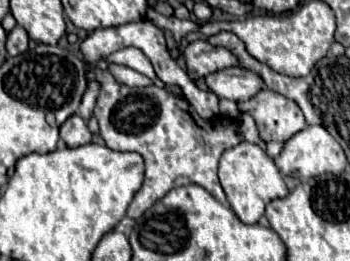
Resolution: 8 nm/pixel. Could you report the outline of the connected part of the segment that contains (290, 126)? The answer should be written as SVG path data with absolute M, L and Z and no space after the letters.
M259 90L253 98L239 100L237 108L239 112L255 118L259 138L263 142L285 142L307 126L299 106L295 106L295 102L283 94L275 94L273 90Z

